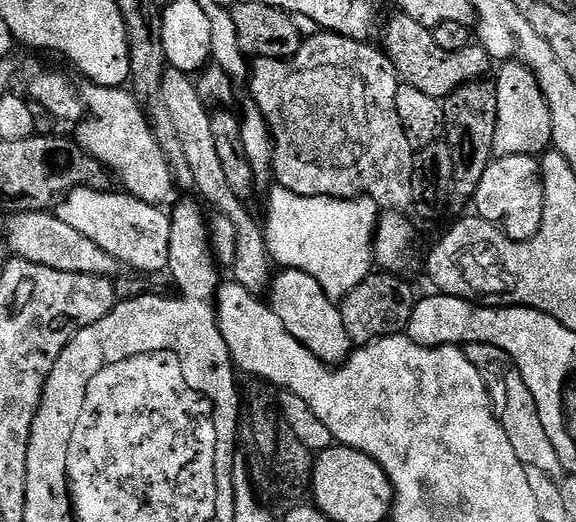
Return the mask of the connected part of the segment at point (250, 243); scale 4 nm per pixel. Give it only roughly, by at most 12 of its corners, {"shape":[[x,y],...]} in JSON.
{"shape":[[164,72],[160,101],[197,197],[236,230],[232,280],[265,295],[266,231],[232,192],[211,111],[191,75]]}

